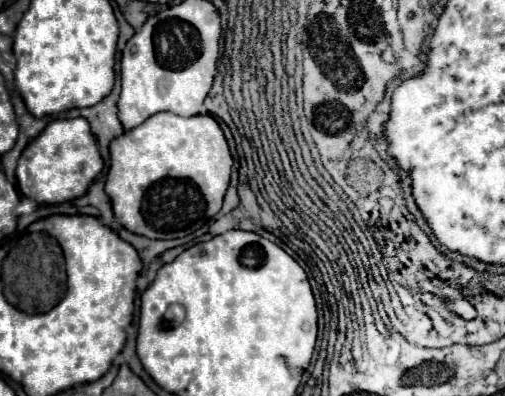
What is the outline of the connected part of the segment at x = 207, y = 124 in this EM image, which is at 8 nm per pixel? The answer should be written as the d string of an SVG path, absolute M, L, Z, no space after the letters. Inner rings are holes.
M159 112L147 118L141 126L123 132L109 146L111 166L107 172L105 192L111 198L115 220L133 234L145 238L173 240L189 236L211 220L223 204L223 196L229 186L233 158L223 136L223 130L213 116L183 118L171 112Z

